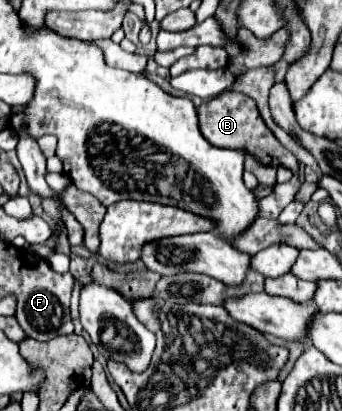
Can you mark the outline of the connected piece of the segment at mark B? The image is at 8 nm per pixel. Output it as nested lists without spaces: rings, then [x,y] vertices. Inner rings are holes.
[[[224,91],[218,97],[212,97],[210,101],[198,107],[198,119],[200,119],[202,135],[212,145],[222,147],[222,149],[240,149],[256,157],[266,167],[286,167],[292,173],[298,173],[296,157],[290,151],[286,151],[280,145],[280,141],[274,137],[274,133],[266,127],[256,107],[256,101],[252,97],[238,91]]]

